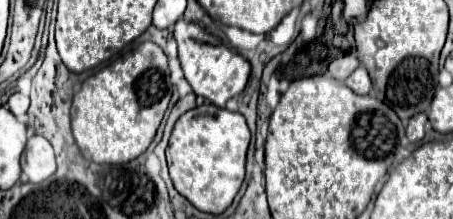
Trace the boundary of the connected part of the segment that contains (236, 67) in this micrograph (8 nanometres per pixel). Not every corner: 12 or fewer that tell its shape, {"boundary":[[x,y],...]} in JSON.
{"boundary":[[198,23],[174,25],[196,95],[216,107],[240,95],[250,63]]}

